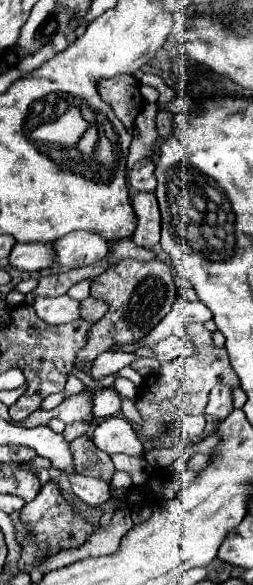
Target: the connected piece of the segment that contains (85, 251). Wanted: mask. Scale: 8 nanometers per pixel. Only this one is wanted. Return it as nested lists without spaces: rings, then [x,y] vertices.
[[[93,231],[67,233],[67,237],[61,237],[59,241],[55,241],[57,261],[67,269],[91,265],[107,255],[107,249],[103,245],[105,245],[105,239]]]

